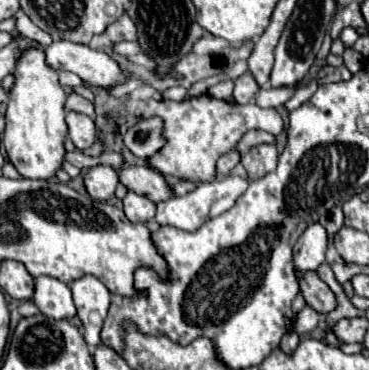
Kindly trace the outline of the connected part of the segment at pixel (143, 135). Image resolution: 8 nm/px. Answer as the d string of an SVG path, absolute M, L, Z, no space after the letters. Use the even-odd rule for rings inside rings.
M151 117L149 121L139 121L123 135L125 147L137 157L145 159L149 153L157 153L161 149L161 121Z

